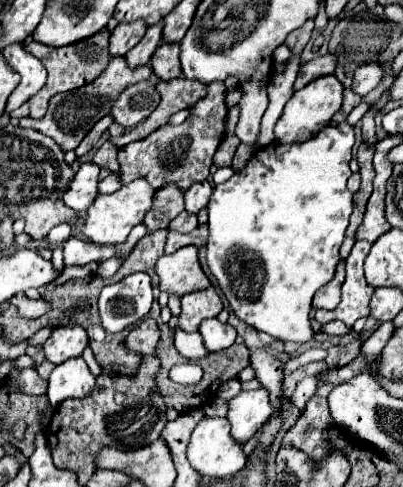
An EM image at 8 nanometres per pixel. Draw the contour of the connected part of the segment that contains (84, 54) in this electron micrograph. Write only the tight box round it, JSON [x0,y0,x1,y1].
[26,29,112,119]

